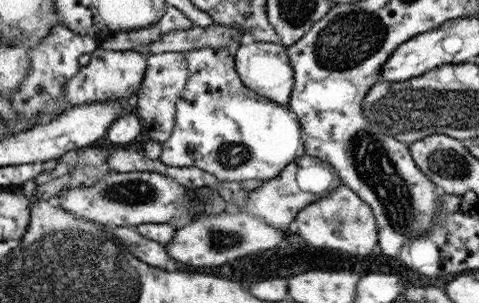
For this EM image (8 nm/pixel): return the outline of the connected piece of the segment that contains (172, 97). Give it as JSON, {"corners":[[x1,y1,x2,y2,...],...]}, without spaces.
{"corners":[[183,53,146,54,145,77,137,91,137,106,133,111,143,121,143,137,161,144,171,138,175,127,177,99,185,89,188,79,188,61,184,61]]}

